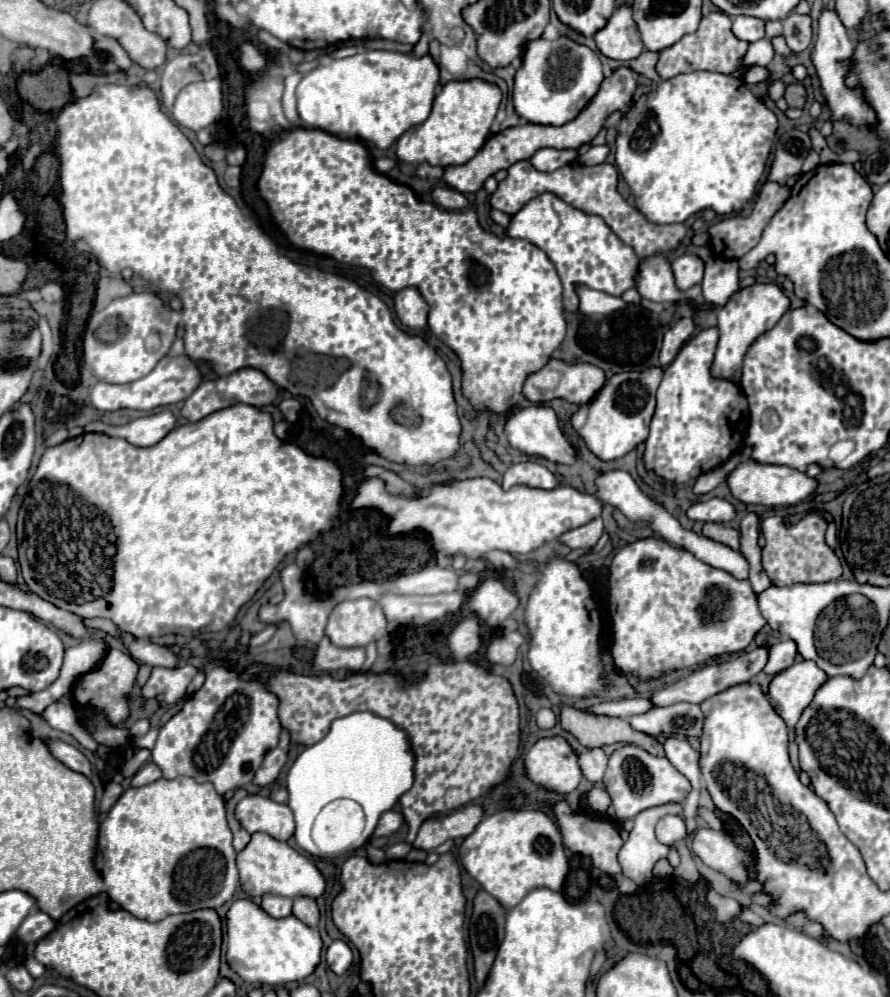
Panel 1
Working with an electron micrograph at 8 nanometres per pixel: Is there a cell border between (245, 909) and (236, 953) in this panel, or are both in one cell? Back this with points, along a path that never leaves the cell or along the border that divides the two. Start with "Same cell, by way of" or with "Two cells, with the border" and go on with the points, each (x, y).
Same cell, by way of (241, 931)

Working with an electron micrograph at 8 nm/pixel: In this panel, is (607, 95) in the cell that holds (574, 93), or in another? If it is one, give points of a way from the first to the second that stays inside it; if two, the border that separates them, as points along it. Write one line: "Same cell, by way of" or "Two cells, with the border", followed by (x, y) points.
Two cells, with the border (523, 121), (558, 126), (572, 121), (597, 94), (605, 75)

